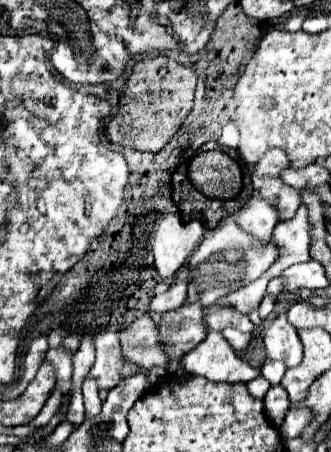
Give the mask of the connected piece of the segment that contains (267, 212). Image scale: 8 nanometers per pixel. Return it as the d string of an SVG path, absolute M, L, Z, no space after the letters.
M256 196L256 198L250 198L238 210L238 216L234 214L234 220L244 232L258 238L262 244L266 244L272 236L274 226L278 224L278 210L270 206L266 200L262 200L260 196Z

